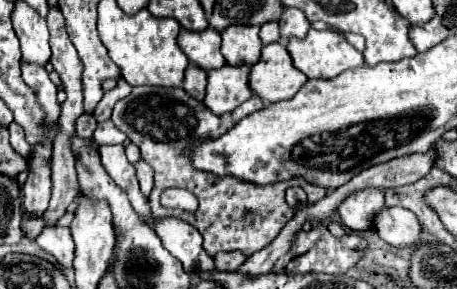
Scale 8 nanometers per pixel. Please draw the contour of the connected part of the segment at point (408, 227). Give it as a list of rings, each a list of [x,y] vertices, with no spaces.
[[[384,207],[372,227],[392,247],[414,247],[422,229],[416,215],[404,207]]]

